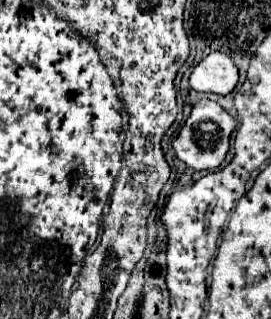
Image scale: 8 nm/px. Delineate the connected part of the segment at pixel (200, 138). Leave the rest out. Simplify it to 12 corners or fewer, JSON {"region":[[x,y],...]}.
{"region":[[200,100],[172,142],[192,170],[216,170],[236,120]]}

